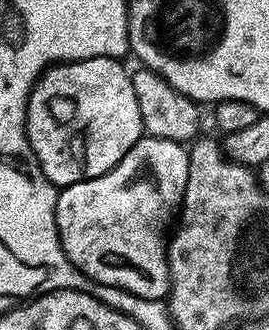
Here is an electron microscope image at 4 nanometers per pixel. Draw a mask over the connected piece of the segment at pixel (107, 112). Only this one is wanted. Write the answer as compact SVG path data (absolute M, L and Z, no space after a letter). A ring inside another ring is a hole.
M114 57L66 61L45 69L44 74L36 80L36 86L28 94L24 126L30 147L46 179L53 185L73 185L110 171L124 158L126 151L140 141L144 133L142 111L138 111L132 73L124 70L124 64L123 60Z

